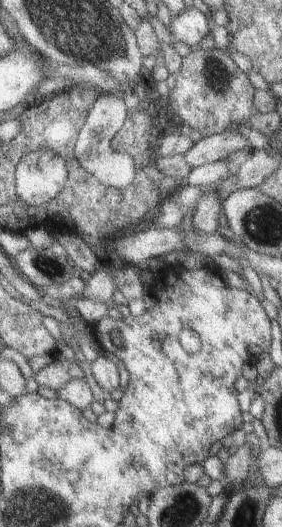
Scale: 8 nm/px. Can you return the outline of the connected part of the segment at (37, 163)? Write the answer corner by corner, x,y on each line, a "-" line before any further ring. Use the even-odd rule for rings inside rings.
50,149
27,152
17,166
16,173
19,179
16,183
17,193
25,203
32,206
42,206
55,199
67,185
70,176
66,159
58,154
56,150

